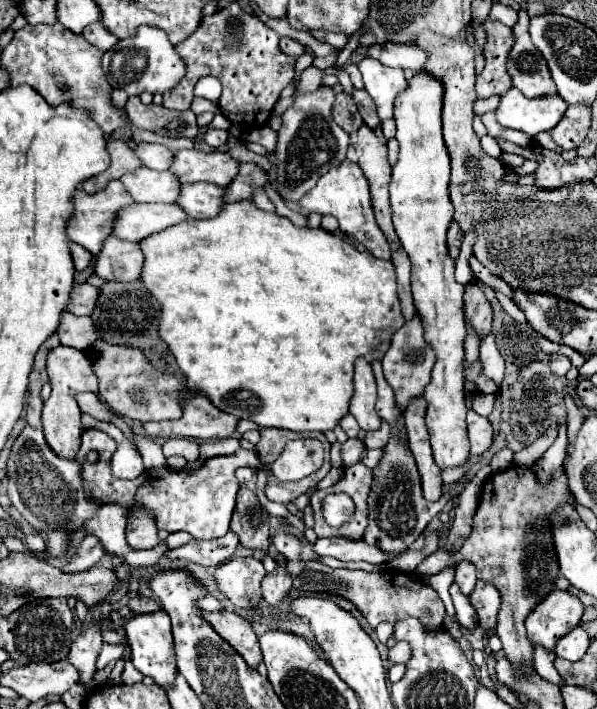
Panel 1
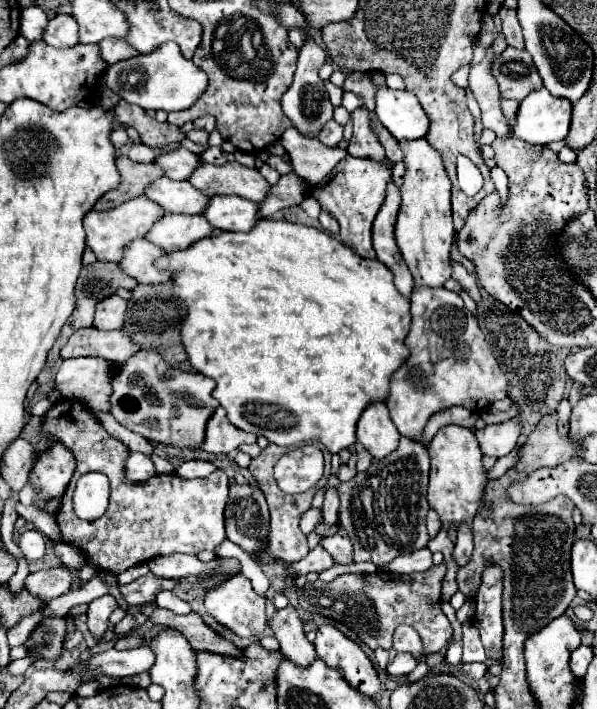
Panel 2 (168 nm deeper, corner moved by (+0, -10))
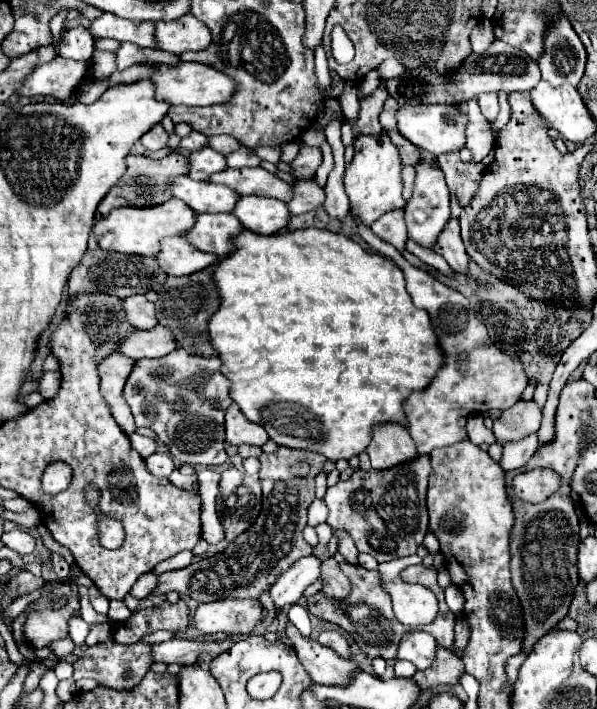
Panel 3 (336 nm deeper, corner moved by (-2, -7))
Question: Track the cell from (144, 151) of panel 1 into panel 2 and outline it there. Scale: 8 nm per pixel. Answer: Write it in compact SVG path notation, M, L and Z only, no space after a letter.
M176 149L156 159L156 163L164 169L166 177L170 179L188 179L192 171L202 163L200 157L188 149Z

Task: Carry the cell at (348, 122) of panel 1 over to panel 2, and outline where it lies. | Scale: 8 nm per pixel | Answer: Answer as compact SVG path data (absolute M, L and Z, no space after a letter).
M334 119L332 121L328 121L326 125L324 125L324 131L320 131L320 135L316 137L318 141L322 141L324 145L328 145L328 147L336 147L340 141L342 141L342 125L338 125Z

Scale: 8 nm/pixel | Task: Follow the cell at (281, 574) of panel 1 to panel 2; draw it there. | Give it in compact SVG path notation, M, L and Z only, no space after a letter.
M294 607L278 609L270 621L270 629L280 641L280 651L284 657L298 667L308 667L308 663L318 657L314 645L306 639L304 623Z

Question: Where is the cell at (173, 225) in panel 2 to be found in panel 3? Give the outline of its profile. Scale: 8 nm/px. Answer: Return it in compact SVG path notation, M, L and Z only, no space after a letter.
M222 214L222 216L196 216L194 226L184 234L184 238L198 250L210 252L216 256L226 256L232 250L230 238L242 232L242 224L238 224L238 218L234 214Z

